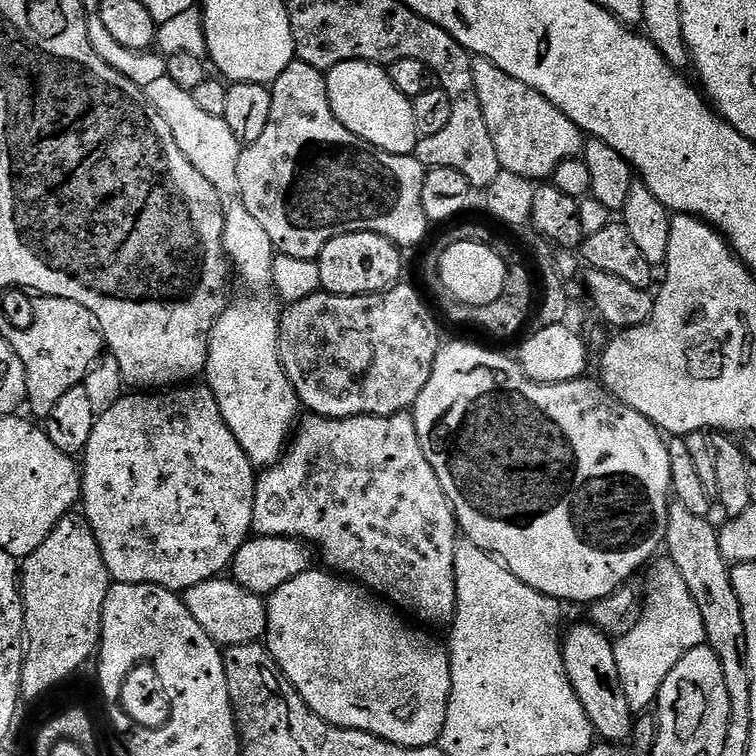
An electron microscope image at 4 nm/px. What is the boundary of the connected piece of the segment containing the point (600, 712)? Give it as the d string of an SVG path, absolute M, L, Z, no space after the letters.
M591 622L576 624L569 632L567 629L562 651L570 686L574 686L574 694L578 694L578 702L582 702L586 718L590 718L593 733L604 742L631 741L634 713L622 686L616 650L609 633Z

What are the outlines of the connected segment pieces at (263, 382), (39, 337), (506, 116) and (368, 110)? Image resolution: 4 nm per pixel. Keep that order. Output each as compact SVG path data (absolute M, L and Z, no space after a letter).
M229 203L224 213L224 252L228 255L231 267L234 269L235 279L237 276L241 286L244 287L244 296L238 297L237 300L235 297L229 303L222 315L217 318L212 333L208 335L206 384L216 396L218 406L222 410L222 418L229 430L234 434L234 438L238 438L238 446L242 446L242 450L253 466L263 470L277 464L284 455L302 412L300 399L296 397L294 386L290 378L286 378L286 370L280 361L278 338L281 309L276 308L275 302L272 301L272 288L284 299L285 305L302 302L302 298L310 298L321 291L322 273L318 270L316 260L274 255L266 230L258 226L254 214L246 210L244 203L235 203Z
M40 296L35 306L34 324L29 329L11 329L7 338L18 358L22 358L22 366L26 366L27 407L32 407L41 418L47 418L58 402L62 402L66 390L83 385L88 372L101 359L106 345L100 334L100 325L86 306L78 306L78 302L57 296Z
M485 56L475 57L472 69L478 102L482 102L482 118L486 118L486 130L494 138L494 150L498 150L503 171L522 174L522 178L533 182L544 182L551 177L558 162L577 159L583 153L585 133L541 92L526 86L526 82L518 82L518 78L510 78L506 70Z
M351 60L327 69L328 101L330 110L350 130L350 134L358 134L370 146L378 150L386 150L390 154L411 156L415 153L420 135L414 126L414 110L412 101L390 79L387 71L379 64L369 64L367 60Z

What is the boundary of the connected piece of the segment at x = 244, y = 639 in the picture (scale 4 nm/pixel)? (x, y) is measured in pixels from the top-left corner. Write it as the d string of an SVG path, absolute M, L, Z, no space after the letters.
M217 578L198 582L183 592L186 610L194 614L194 622L210 634L218 645L233 648L239 644L254 644L265 639L268 630L268 605L265 597L255 596L231 578Z

